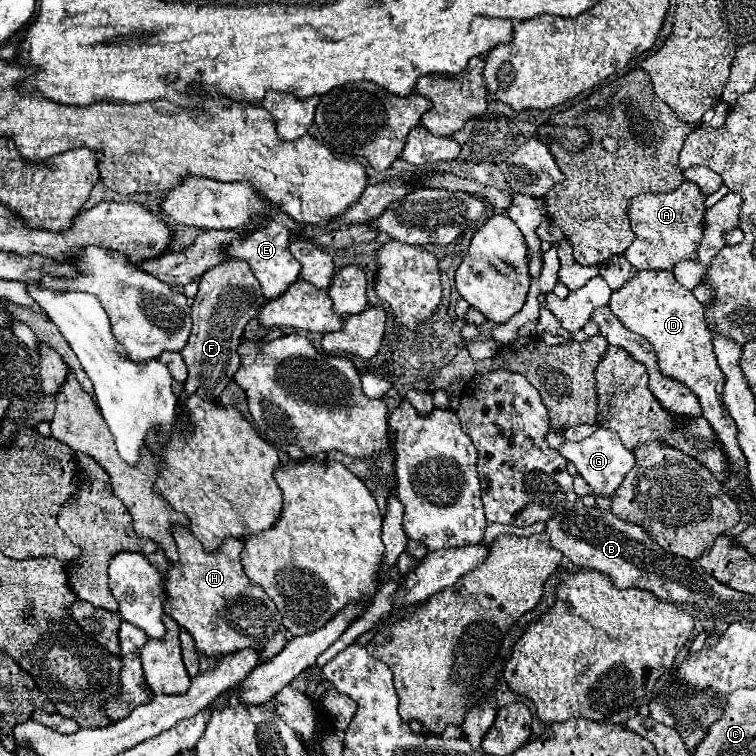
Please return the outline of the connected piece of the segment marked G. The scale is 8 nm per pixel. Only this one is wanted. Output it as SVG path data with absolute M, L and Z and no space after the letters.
M598 428L592 436L584 438L582 442L562 444L560 454L566 456L566 460L574 462L574 466L578 468L578 474L590 484L596 498L612 498L616 494L618 486L622 484L624 476L634 466L634 454L628 448L624 448L624 444L620 442L616 432L604 430L604 428Z

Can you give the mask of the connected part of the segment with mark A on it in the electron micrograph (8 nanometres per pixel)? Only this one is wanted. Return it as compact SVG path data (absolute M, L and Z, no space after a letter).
M684 182L678 190L668 194L642 194L636 196L628 206L628 216L632 230L636 234L634 242L624 252L626 260L636 270L668 270L672 272L680 260L696 260L698 246L702 242L702 220L706 212L706 196L700 192L698 184Z

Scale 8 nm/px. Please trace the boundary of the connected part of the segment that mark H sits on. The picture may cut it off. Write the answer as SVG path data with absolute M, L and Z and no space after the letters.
M172 528L176 546L178 546L178 554L180 560L178 564L168 568L166 574L166 588L168 588L168 602L164 606L166 614L172 616L182 628L186 628L194 642L196 642L196 650L204 656L210 658L218 658L218 656L226 656L232 652L240 652L248 646L256 648L260 652L262 662L272 660L278 652L282 652L282 648L286 646L286 628L280 620L280 612L276 610L274 602L264 594L262 588L252 586L248 576L244 574L244 566L242 566L242 550L244 550L244 542L236 540L236 538L228 538L218 554L206 554L200 540L192 536L192 532L188 528Z

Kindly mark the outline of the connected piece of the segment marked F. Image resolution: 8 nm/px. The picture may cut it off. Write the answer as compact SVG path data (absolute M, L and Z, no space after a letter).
M242 260L222 262L216 268L204 272L198 284L198 294L192 304L192 332L186 346L180 350L186 366L188 378L180 388L178 402L182 408L182 434L192 434L194 424L188 420L188 410L184 400L190 396L200 396L202 400L218 400L222 390L234 378L234 372L240 366L238 342L242 338L244 326L256 316L258 308L264 304L264 296L258 280L254 278L248 264Z

